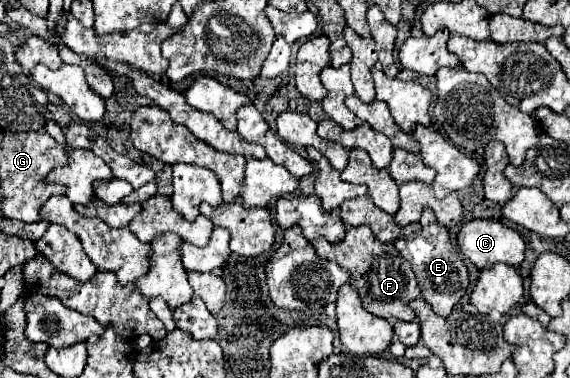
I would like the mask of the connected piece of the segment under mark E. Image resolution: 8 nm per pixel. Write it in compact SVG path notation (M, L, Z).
M424 209L422 217L420 217L420 225L422 229L418 233L400 237L394 241L396 251L410 261L412 271L416 275L418 285L424 291L424 299L432 305L434 313L446 317L450 315L452 307L466 295L470 279L468 279L468 269L464 265L464 261L458 255L458 249L450 243L450 233L444 225L440 225L436 221L436 215L432 209Z

